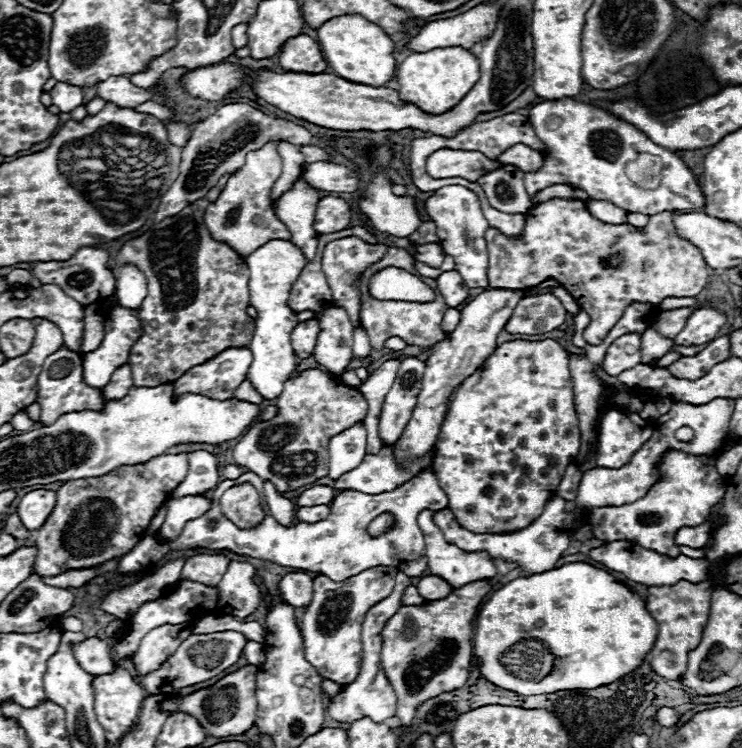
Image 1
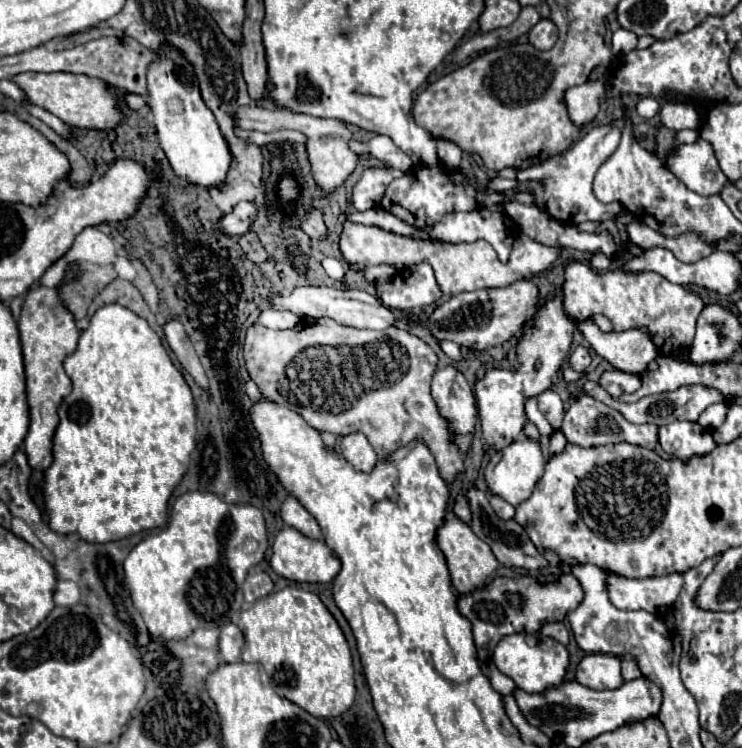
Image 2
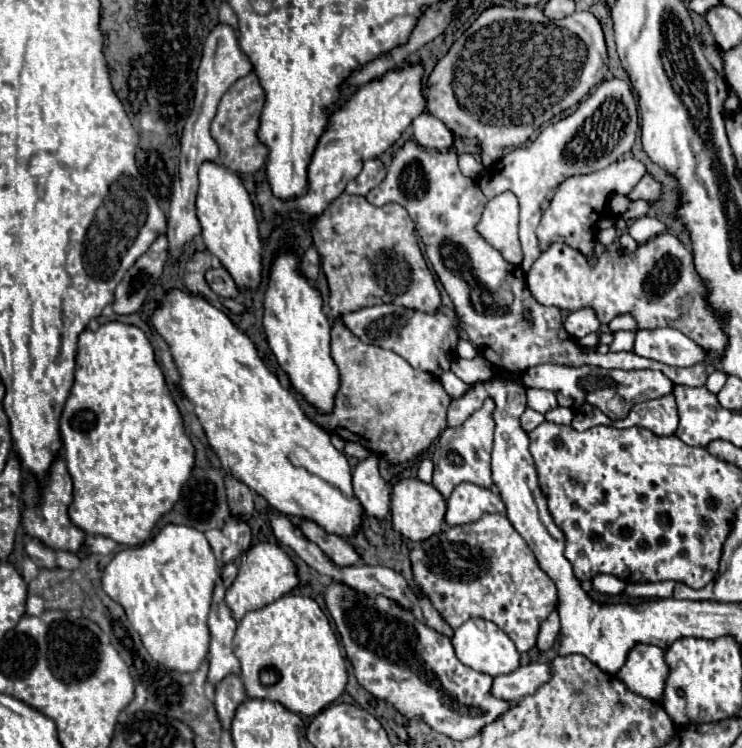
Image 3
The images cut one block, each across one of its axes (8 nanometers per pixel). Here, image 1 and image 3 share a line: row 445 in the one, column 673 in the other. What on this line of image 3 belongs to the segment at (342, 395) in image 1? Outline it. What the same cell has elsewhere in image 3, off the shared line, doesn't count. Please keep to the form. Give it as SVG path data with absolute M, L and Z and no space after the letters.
M666 232L640 244L636 252L628 252L622 248L604 250L596 260L596 266L590 264L590 260L584 254L570 248L568 244L552 244L534 262L532 270L526 276L526 282L534 300L540 302L542 306L556 306L568 312L574 312L580 308L592 308L596 312L596 318L602 324L608 324L612 318L620 314L630 314L636 320L638 330L656 330L664 326L676 328L682 334L686 334L690 340L694 340L708 354L720 352L726 346L726 336L722 336L722 324L718 324L718 320L710 316L710 308L706 308L706 302L704 302L706 288L702 280L698 280L698 274L694 272L690 250L678 238Z

